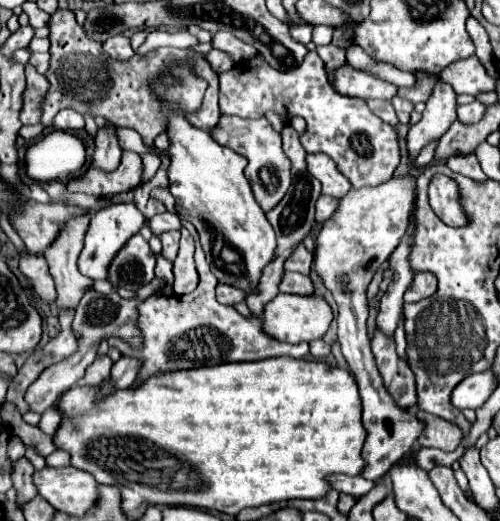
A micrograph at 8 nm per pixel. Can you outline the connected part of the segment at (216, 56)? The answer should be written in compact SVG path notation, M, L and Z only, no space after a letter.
M212 49L208 53L208 63L210 63L210 67L216 73L224 73L224 71L228 71L228 69L234 67L234 59L230 57L230 53L224 53L220 49Z

